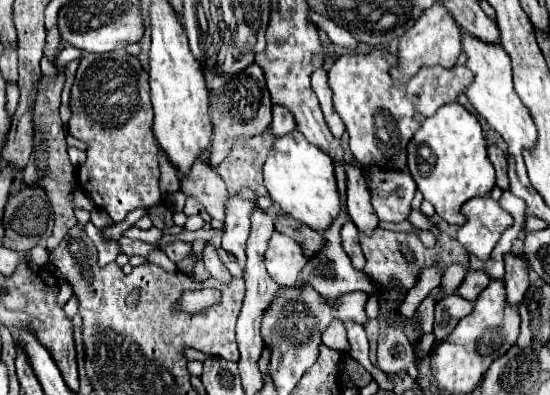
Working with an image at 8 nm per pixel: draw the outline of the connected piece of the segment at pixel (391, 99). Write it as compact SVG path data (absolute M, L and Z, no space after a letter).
M371 50L367 54L343 54L329 68L329 88L333 90L333 106L341 116L347 132L349 144L355 160L361 166L379 164L391 166L395 170L407 170L407 144L419 128L415 114L433 116L443 104L455 102L455 98L465 90L471 74L465 66L451 70L443 68L423 68L407 86L399 86L389 76L389 68L395 64L395 56L385 50Z

